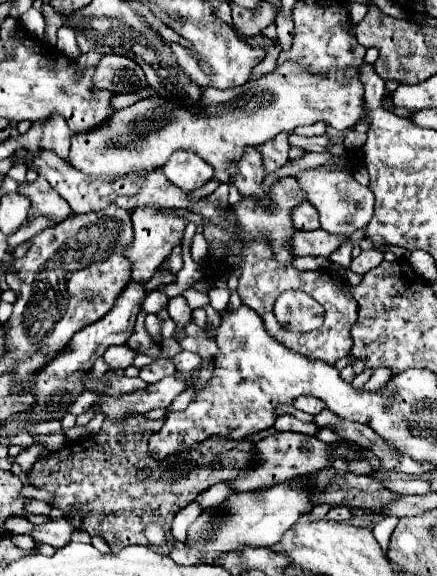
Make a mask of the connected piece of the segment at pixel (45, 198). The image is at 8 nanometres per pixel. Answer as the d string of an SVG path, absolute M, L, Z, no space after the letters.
M38 178L32 184L24 182L18 192L32 200L36 212L44 212L44 216L52 216L52 220L56 222L62 222L64 218L68 218L68 214L72 214L66 200L62 196L56 196L56 192L52 192L52 186L44 178Z

